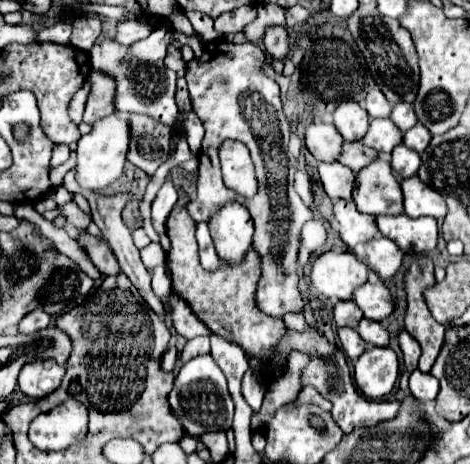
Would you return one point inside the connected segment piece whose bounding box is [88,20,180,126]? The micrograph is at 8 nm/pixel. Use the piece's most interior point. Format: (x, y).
(145, 85)

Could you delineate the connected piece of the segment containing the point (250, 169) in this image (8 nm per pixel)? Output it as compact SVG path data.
M224 140L220 144L220 162L222 162L222 176L224 184L236 190L242 196L256 194L256 176L254 166L248 154L248 148L236 140Z

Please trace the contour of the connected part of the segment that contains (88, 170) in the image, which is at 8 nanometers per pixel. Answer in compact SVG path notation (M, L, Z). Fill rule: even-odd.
M114 114L94 122L92 132L82 136L76 148L76 182L80 184L80 188L92 192L104 192L122 176L128 152L128 138L130 138L128 122Z

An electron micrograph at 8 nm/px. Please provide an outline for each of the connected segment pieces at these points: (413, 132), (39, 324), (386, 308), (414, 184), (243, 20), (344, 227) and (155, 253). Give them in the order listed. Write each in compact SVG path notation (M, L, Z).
M420 122L414 126L414 128L410 128L410 130L406 130L404 132L404 144L408 146L408 148L412 148L412 150L416 150L416 152L422 152L426 146L428 146L428 142L430 142L430 132L428 132L428 128L424 128Z
M34 310L28 316L24 316L24 320L18 324L18 332L22 336L30 336L32 332L38 332L38 330L46 328L50 324L50 320L52 320L50 314L42 312L42 310Z
M384 282L362 284L360 288L356 288L352 300L360 306L360 310L364 312L364 318L372 318L376 322L384 322L394 310L390 290L384 286Z
M418 176L402 180L400 186L404 194L404 212L410 218L420 218L420 216L444 218L446 216L446 202L442 194L426 186Z
M242 6L232 12L226 12L214 20L214 30L218 34L236 34L242 32L250 22L256 18L256 8L254 6Z
M352 200L334 202L334 220L338 224L338 234L342 242L350 248L354 248L360 242L368 242L378 234L374 216L358 212Z
M150 244L150 246L144 248L140 254L142 254L142 262L144 262L144 266L146 266L148 270L152 270L154 266L166 262L166 254L164 254L164 250L160 248L160 244Z

